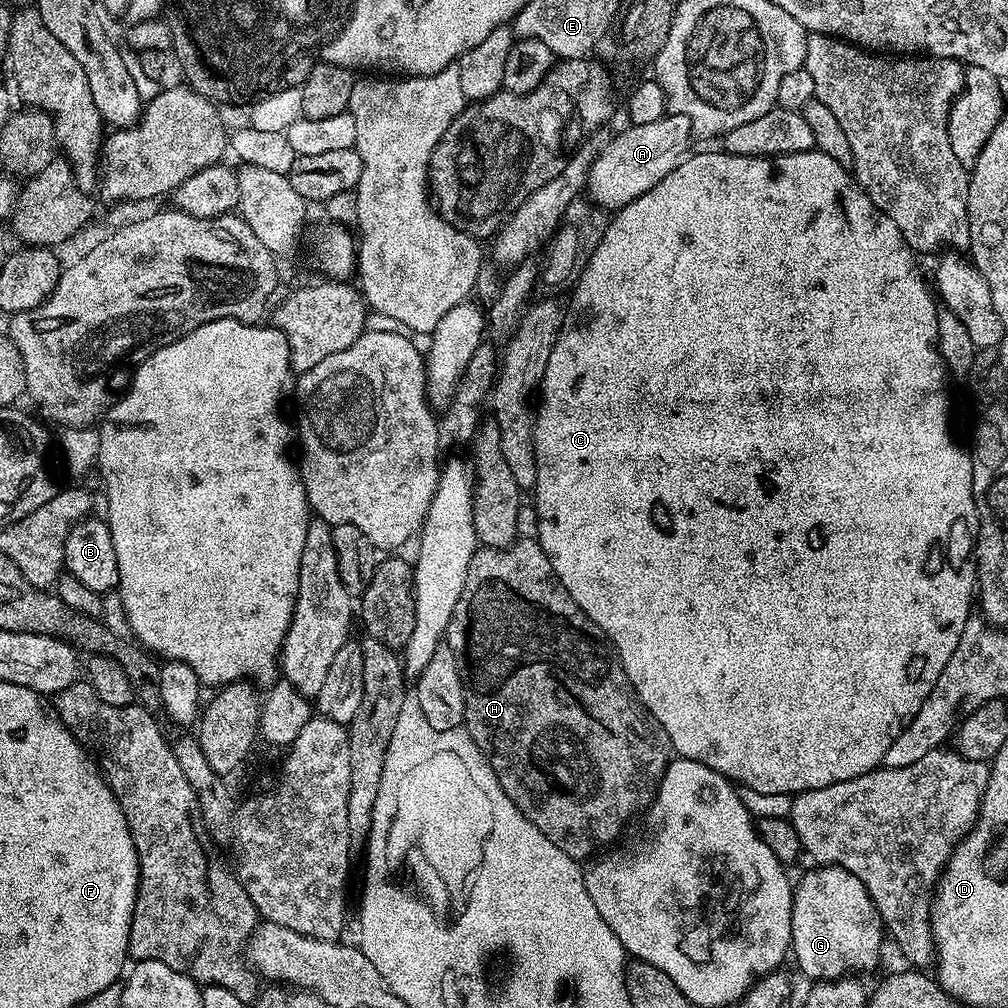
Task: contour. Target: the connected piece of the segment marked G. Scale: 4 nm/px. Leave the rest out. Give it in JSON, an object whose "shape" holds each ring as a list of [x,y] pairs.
{"shape":[[[825,864],[823,866],[812,866],[812,869],[805,874],[799,881],[794,884],[792,894],[792,946],[790,949],[791,955],[796,955],[796,964],[800,967],[800,972],[804,976],[809,976],[809,981],[819,982],[822,980],[841,980],[844,976],[853,974],[864,974],[867,968],[872,968],[880,960],[880,947],[886,944],[886,929],[880,920],[878,910],[874,906],[874,902],[870,898],[870,894],[866,890],[866,886],[862,886],[862,882],[858,882],[858,878],[854,874],[850,874],[850,870],[842,870],[836,864]]]}

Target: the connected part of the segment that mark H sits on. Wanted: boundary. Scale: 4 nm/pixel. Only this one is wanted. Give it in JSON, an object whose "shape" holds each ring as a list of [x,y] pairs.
{"shape":[[[517,539],[508,548],[477,547],[468,567],[464,589],[458,598],[458,606],[454,606],[454,614],[450,618],[446,646],[454,650],[454,662],[458,662],[458,674],[464,683],[463,727],[480,753],[488,759],[488,765],[494,770],[502,790],[506,790],[508,798],[513,800],[518,810],[522,810],[522,814],[526,814],[526,818],[530,818],[530,822],[534,822],[534,826],[538,826],[538,830],[542,830],[542,834],[546,834],[546,838],[550,838],[550,842],[554,842],[558,850],[570,854],[577,862],[587,861],[601,850],[615,845],[621,839],[620,831],[627,826],[628,819],[635,812],[643,813],[656,797],[664,772],[674,759],[672,743],[666,730],[662,730],[660,723],[644,709],[643,702],[636,696],[630,678],[620,664],[620,658],[607,634],[597,624],[590,622],[578,602],[574,602],[570,594],[566,594],[566,586],[558,582],[550,566],[550,558],[542,550],[540,543],[536,540]]]}

